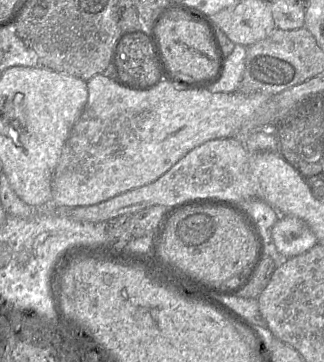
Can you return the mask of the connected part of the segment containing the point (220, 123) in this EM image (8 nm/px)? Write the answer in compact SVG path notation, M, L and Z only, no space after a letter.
M97 74L87 81L87 88L86 106L63 147L51 182L51 202L46 206L92 206L152 183L194 148L210 140L235 137L271 96L276 95L177 89L167 81L148 90L134 90L103 74Z

